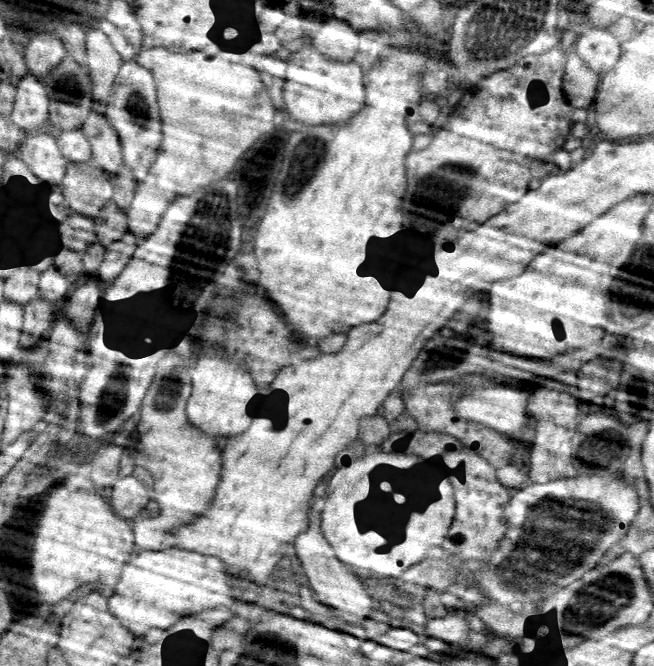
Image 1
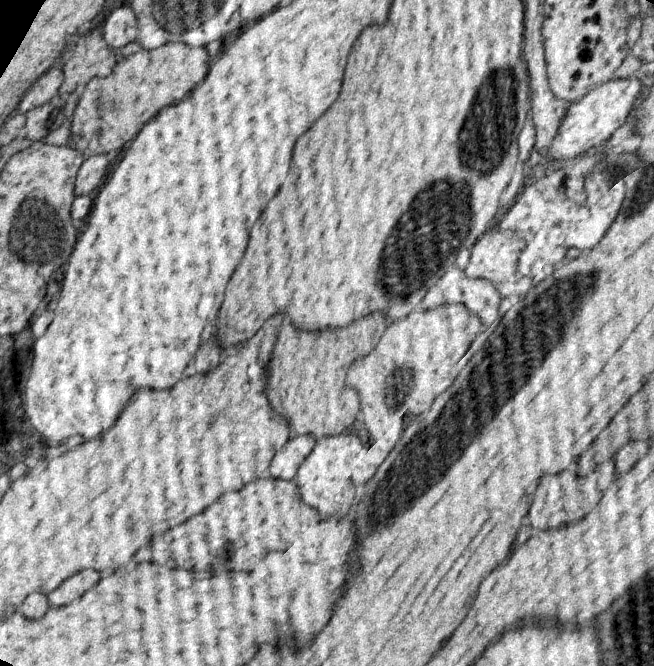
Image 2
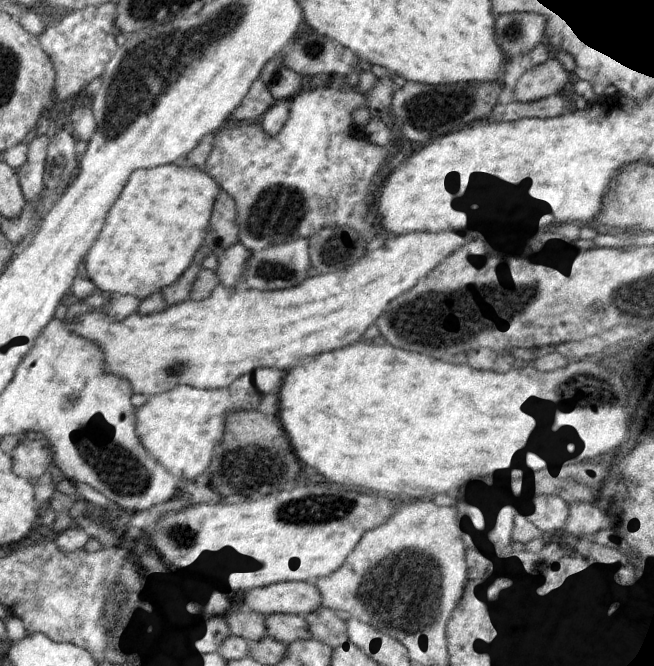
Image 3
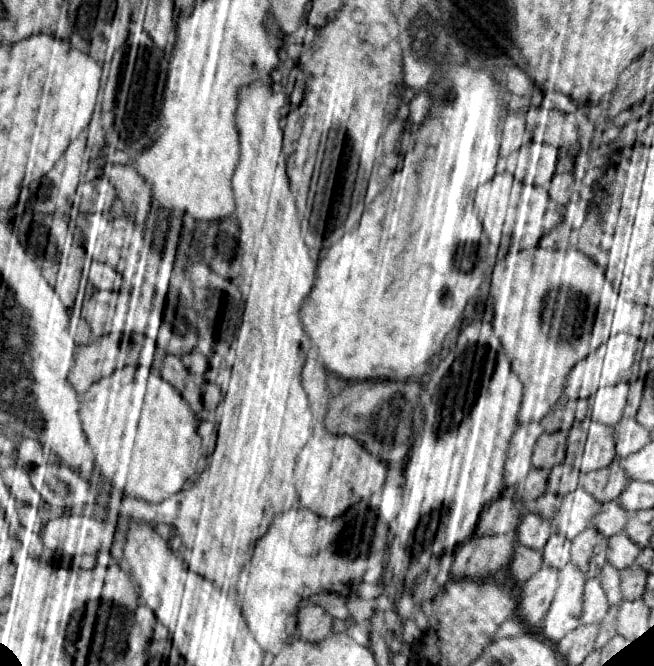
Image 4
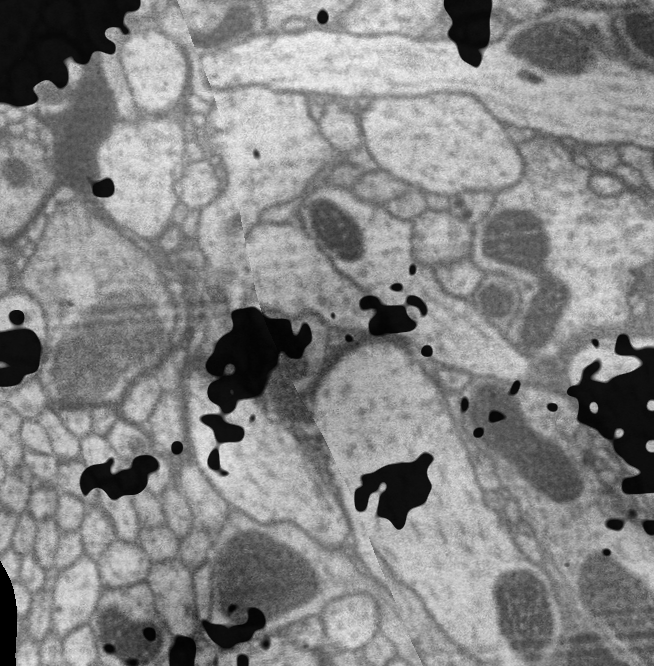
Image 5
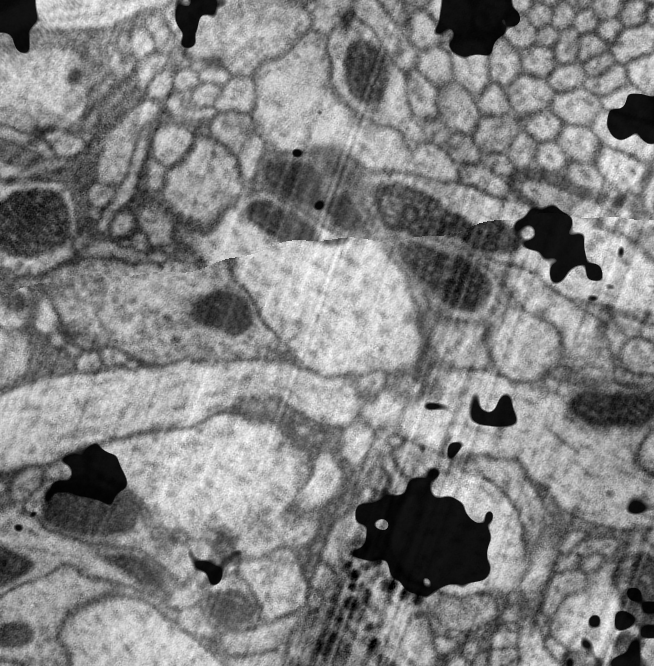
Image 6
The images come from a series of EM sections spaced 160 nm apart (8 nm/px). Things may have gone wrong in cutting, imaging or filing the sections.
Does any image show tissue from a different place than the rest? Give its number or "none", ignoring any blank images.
2

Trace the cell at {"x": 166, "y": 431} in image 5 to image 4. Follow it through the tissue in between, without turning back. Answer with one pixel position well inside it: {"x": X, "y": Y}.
{"x": 499, "y": 517}

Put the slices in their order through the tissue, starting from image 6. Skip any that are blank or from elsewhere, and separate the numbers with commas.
6, 1, 4, 3, 5

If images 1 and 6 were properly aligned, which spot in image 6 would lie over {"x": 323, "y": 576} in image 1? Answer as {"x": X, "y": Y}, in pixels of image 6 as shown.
{"x": 532, "y": 540}

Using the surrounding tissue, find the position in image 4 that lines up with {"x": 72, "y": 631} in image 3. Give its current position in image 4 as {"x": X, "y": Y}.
{"x": 488, "y": 638}

